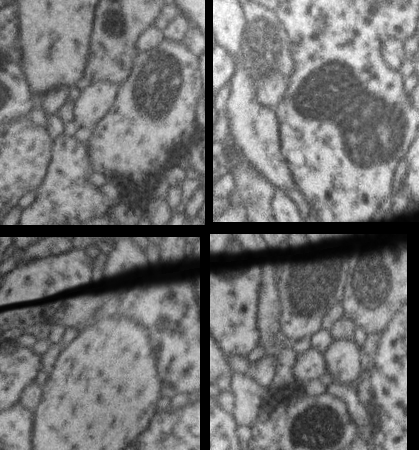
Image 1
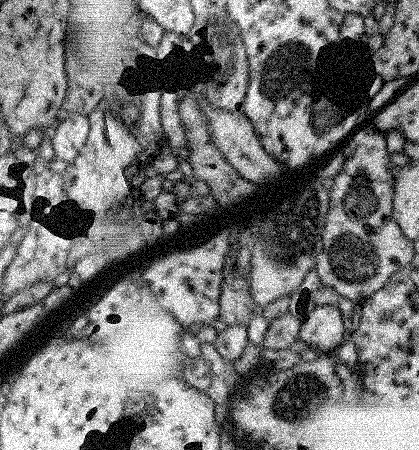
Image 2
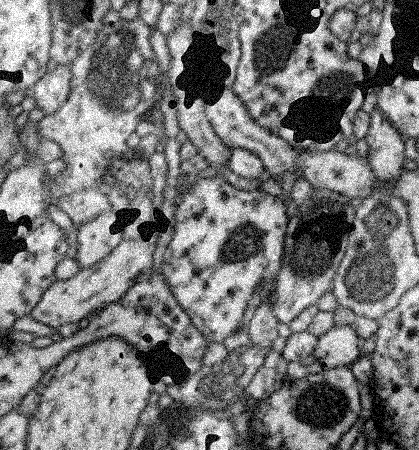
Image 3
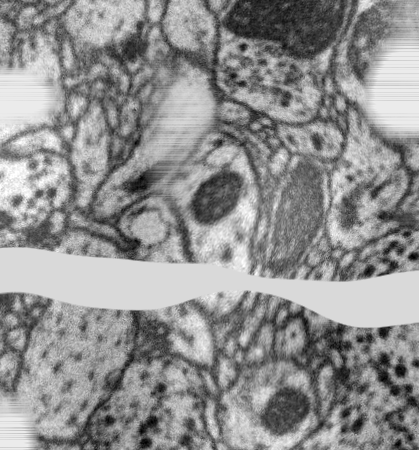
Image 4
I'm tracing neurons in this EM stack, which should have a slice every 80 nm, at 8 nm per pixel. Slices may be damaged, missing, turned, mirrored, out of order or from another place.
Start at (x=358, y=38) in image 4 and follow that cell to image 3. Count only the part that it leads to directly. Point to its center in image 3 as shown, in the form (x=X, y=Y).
(x=418, y=109)

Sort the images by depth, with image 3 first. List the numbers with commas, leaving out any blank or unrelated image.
3, 2, 1, 4

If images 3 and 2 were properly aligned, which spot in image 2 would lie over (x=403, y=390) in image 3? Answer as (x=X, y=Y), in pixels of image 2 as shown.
(x=389, y=376)

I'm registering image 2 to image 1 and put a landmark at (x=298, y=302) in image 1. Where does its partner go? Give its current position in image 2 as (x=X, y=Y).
(x=271, y=267)

